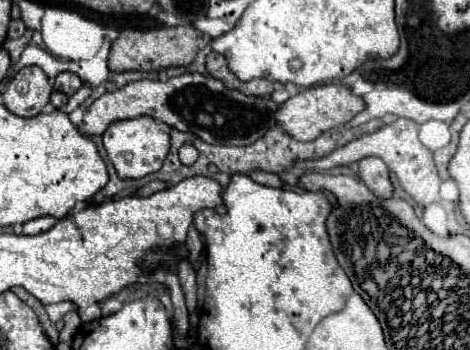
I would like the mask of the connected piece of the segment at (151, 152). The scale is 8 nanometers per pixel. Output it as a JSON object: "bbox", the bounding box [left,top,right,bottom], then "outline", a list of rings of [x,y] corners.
{"bbox":[102,117,170,179],"outline":[[[136,117],[136,119],[112,123],[104,131],[102,141],[104,141],[106,153],[112,161],[112,165],[118,171],[118,177],[122,177],[122,179],[138,179],[138,177],[156,173],[162,167],[162,163],[170,151],[170,133],[154,117]]]}

